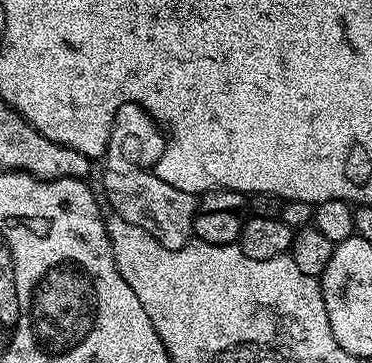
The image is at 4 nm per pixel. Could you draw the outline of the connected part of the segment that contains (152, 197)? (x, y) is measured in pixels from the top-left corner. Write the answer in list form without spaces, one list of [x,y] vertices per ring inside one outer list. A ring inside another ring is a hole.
[[[126,103],[117,109],[115,126],[107,142],[107,154],[101,160],[103,187],[107,190],[110,210],[133,226],[145,229],[161,245],[176,251],[193,239],[196,196],[165,185],[155,175],[155,163],[161,157],[165,136],[151,114],[138,103]]]

